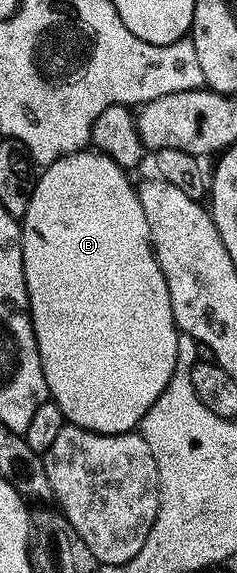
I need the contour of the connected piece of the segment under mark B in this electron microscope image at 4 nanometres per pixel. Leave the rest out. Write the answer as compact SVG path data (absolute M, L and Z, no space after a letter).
M82 152L80 154L68 154L66 158L60 158L54 166L48 167L38 177L37 187L33 193L31 200L31 208L27 212L27 216L23 220L23 256L25 257L25 275L27 276L27 288L29 289L29 309L33 311L33 327L37 333L37 343L39 344L39 352L43 360L43 368L45 369L45 379L49 385L49 393L52 401L56 402L62 409L66 423L71 426L78 426L84 430L89 430L93 434L132 434L140 427L142 420L147 416L147 412L151 412L151 408L159 400L159 396L163 396L163 392L171 384L171 376L175 376L177 371L177 357L179 356L179 340L181 334L175 316L173 315L173 301L171 300L171 292L167 280L163 276L163 268L159 264L159 260L153 251L153 243L149 240L149 225L147 224L147 215L143 212L143 204L141 203L141 195L138 187L133 186L130 175L119 164L115 164L115 160L111 160L105 154L96 152Z

